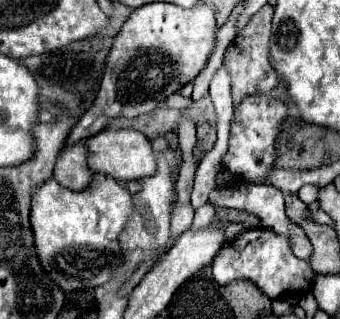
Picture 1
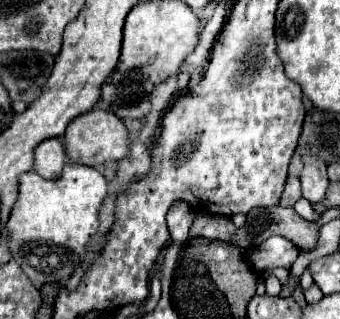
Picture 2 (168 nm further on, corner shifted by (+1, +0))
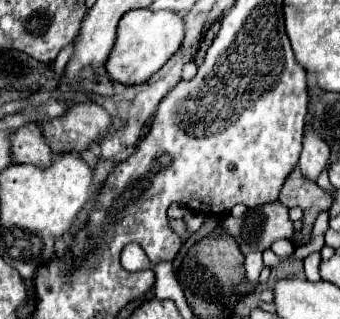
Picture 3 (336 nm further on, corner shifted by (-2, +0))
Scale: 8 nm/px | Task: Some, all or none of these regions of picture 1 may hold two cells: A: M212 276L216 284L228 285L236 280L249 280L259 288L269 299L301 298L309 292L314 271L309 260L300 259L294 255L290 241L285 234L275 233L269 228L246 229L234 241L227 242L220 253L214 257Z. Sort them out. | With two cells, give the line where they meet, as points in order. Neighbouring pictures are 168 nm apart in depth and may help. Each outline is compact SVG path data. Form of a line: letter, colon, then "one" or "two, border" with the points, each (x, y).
A: one

